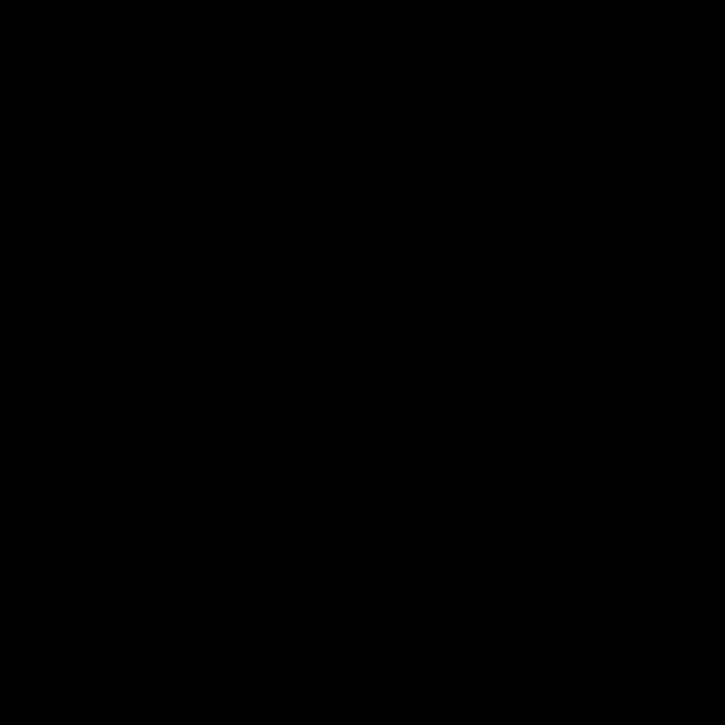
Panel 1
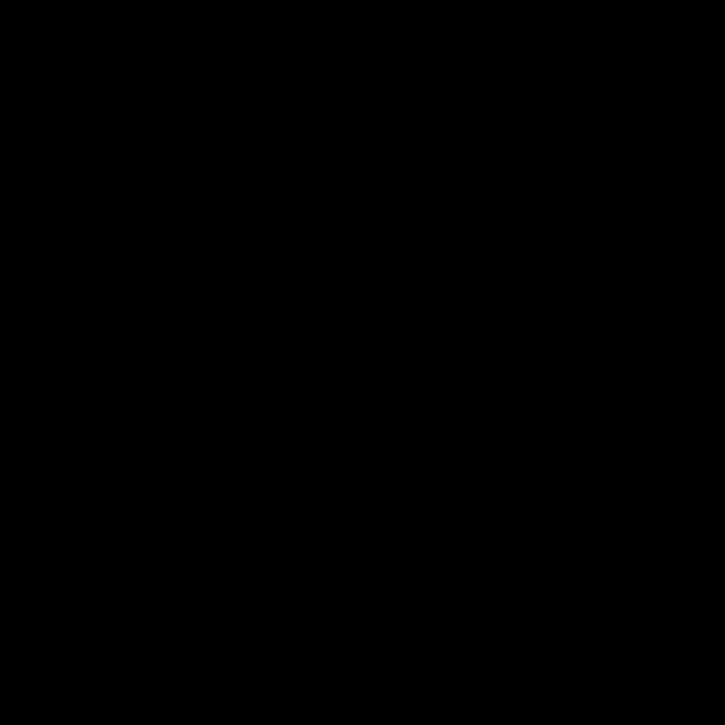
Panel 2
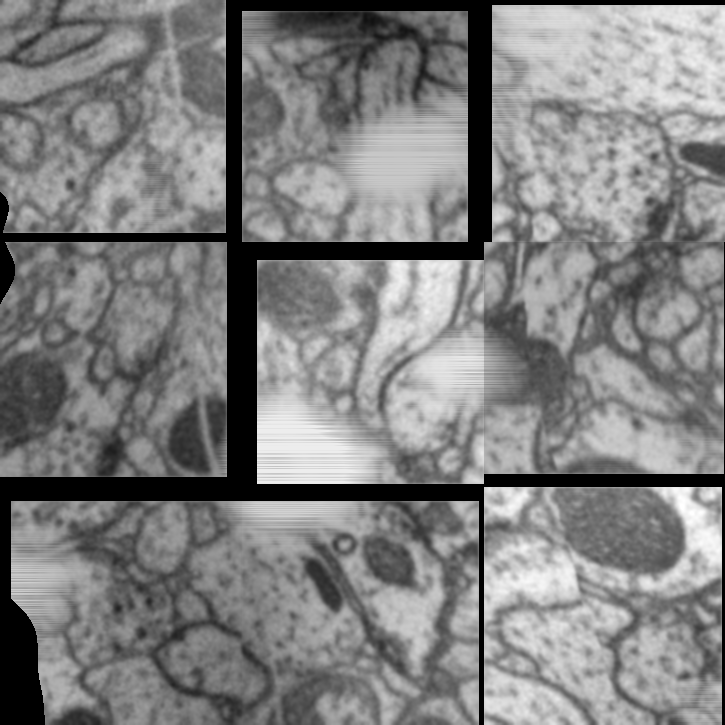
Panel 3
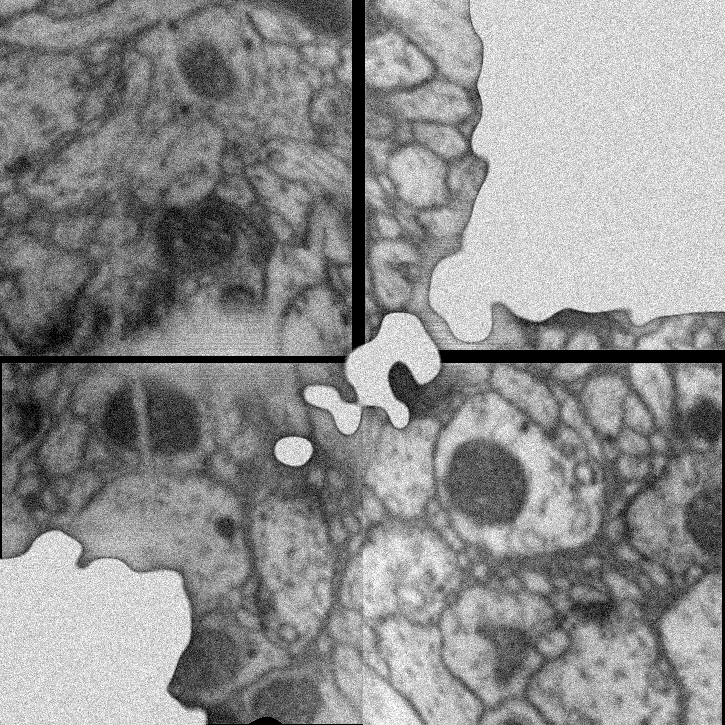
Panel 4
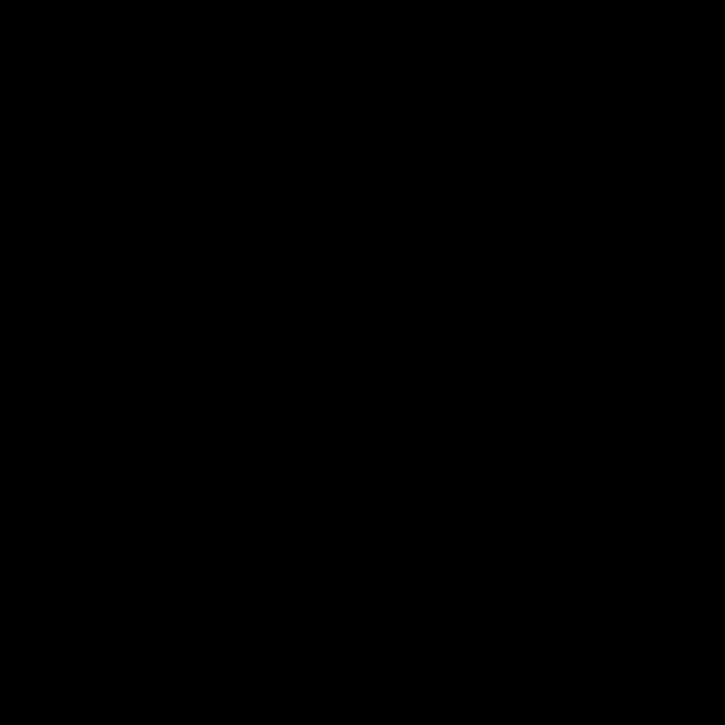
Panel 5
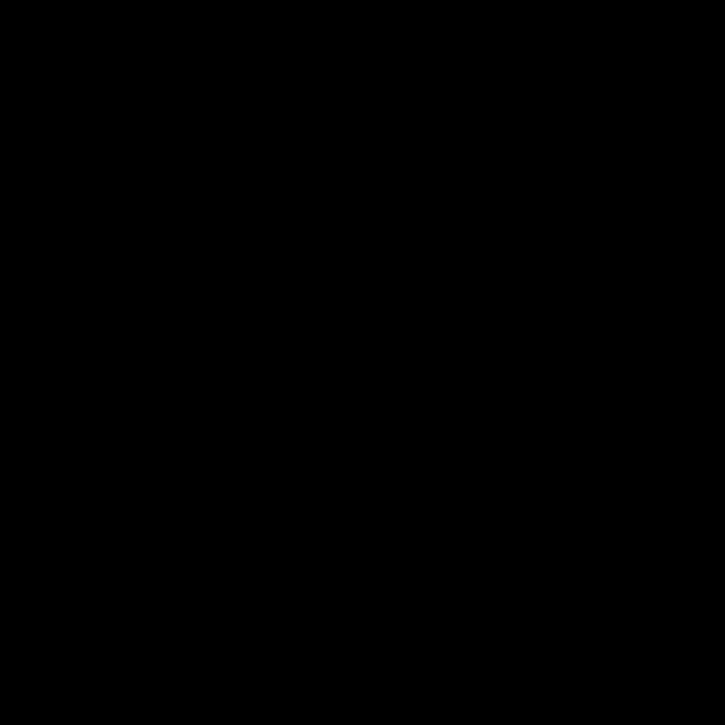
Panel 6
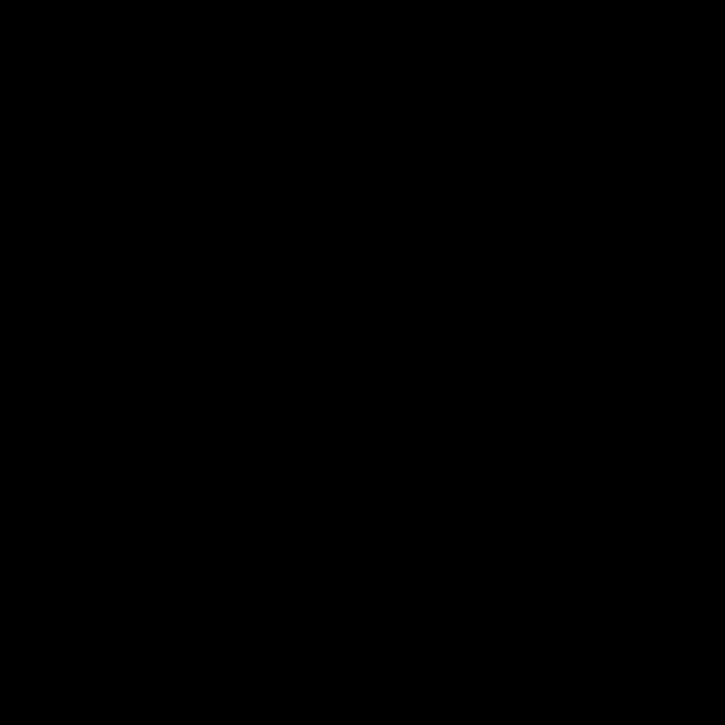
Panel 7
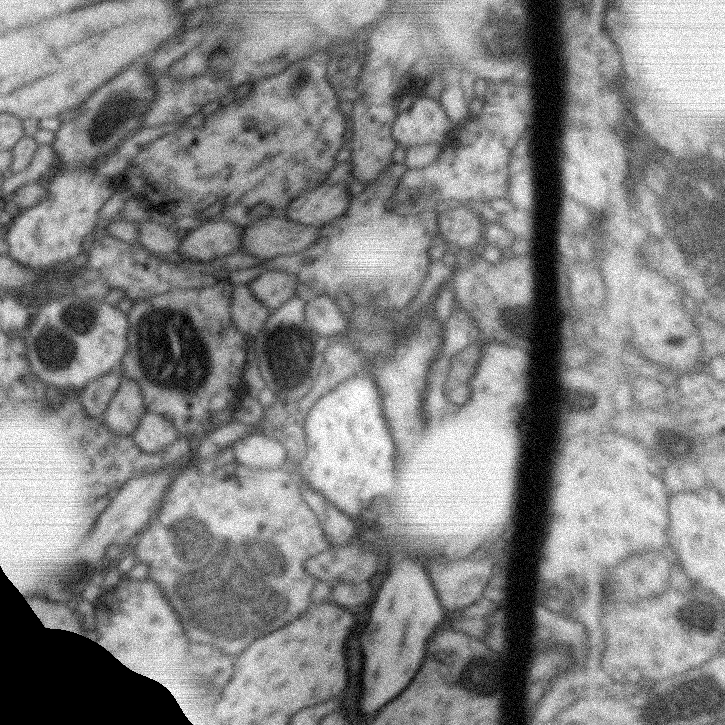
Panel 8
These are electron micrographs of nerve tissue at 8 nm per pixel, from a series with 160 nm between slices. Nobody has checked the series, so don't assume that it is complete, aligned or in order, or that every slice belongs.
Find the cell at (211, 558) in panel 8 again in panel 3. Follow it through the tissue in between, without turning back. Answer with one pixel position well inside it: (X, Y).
(660, 667)

